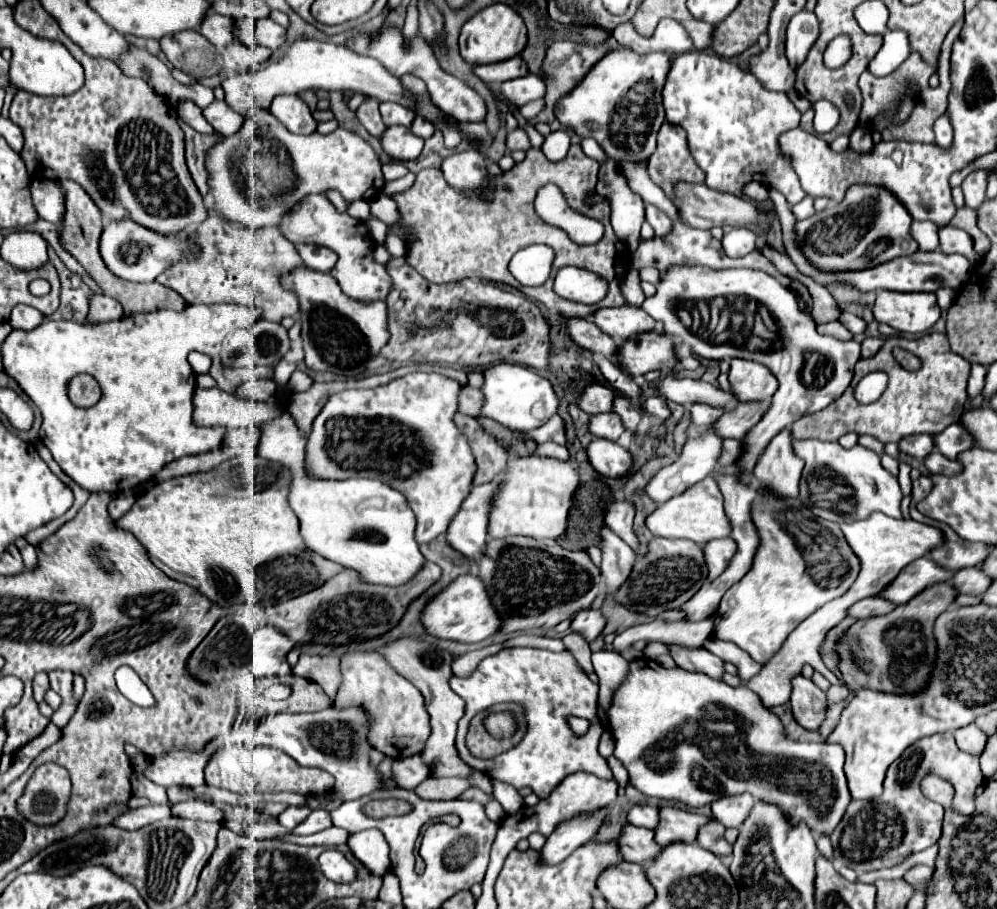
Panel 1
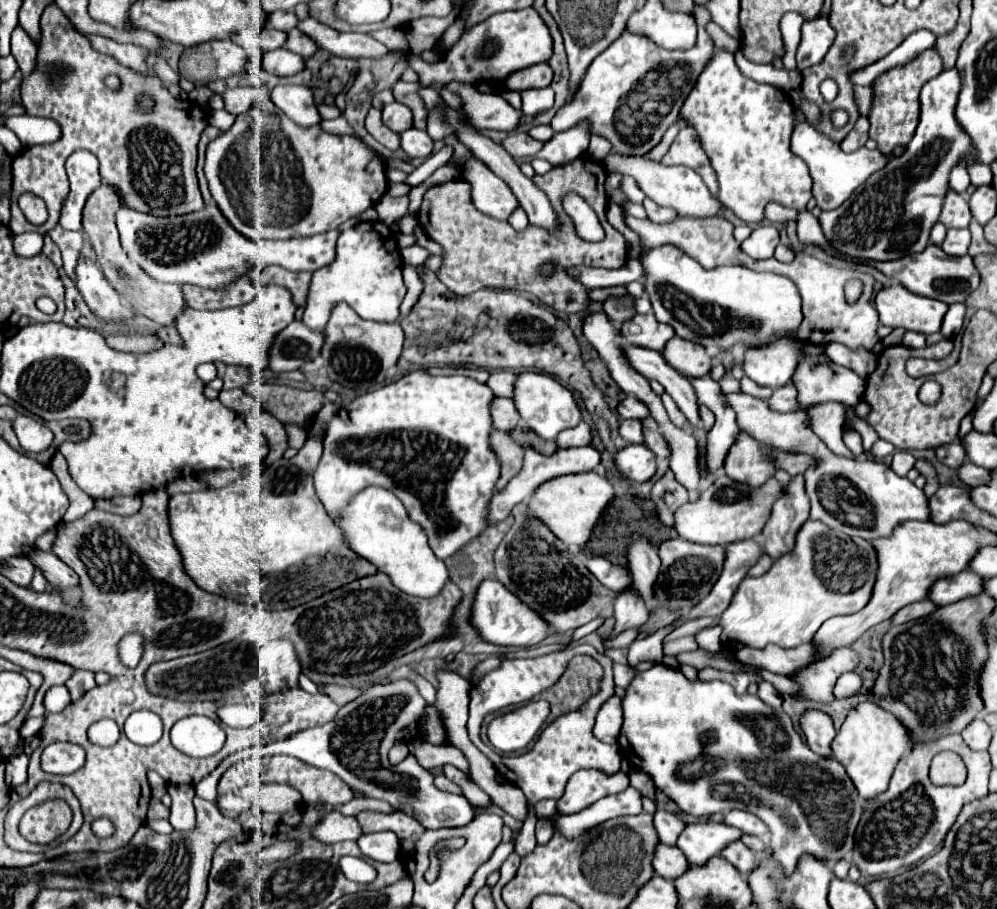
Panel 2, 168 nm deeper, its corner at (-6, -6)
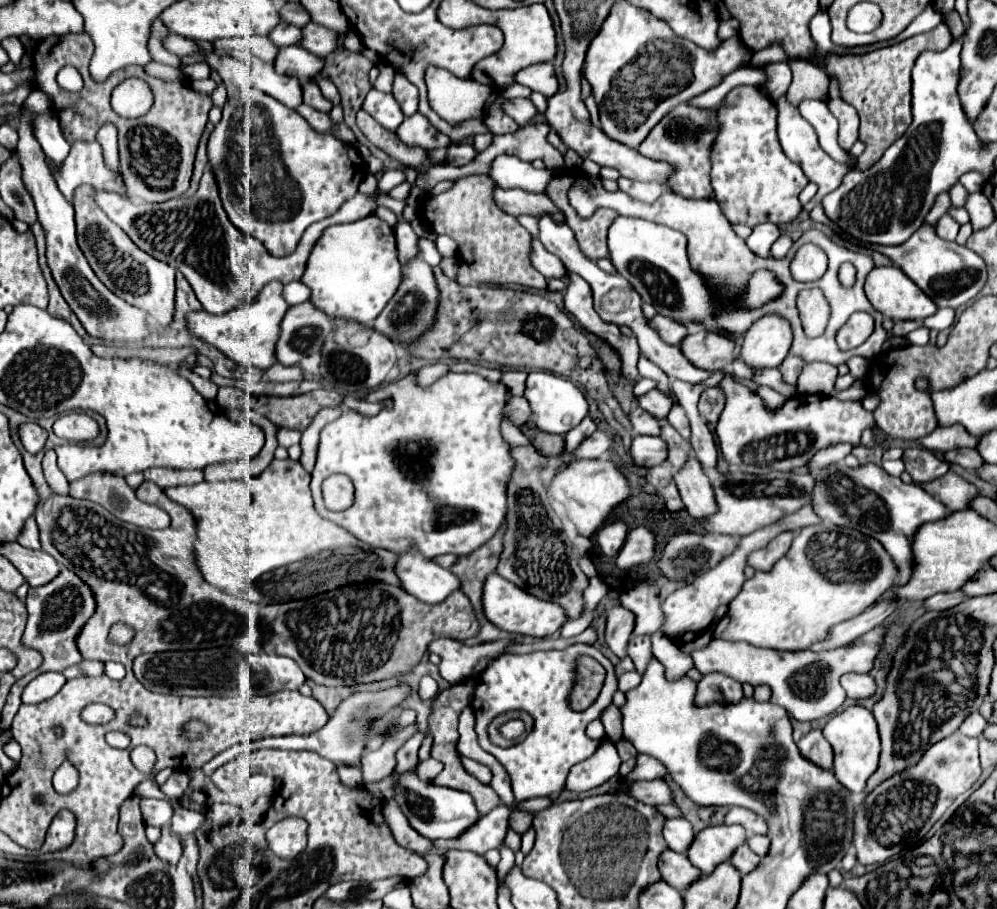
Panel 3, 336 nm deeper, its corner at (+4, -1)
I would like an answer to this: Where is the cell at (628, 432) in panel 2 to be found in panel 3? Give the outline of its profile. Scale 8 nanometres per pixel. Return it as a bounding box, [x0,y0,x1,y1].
[629,408,659,436]

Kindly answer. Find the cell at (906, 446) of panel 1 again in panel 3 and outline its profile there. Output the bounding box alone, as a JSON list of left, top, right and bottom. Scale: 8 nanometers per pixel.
[943,448,981,470]

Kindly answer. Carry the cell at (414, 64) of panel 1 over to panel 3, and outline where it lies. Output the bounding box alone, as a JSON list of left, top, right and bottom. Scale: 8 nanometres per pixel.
[501,98,537,126]

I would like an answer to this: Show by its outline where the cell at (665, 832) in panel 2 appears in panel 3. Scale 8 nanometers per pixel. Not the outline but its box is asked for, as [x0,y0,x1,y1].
[663,818,695,854]

